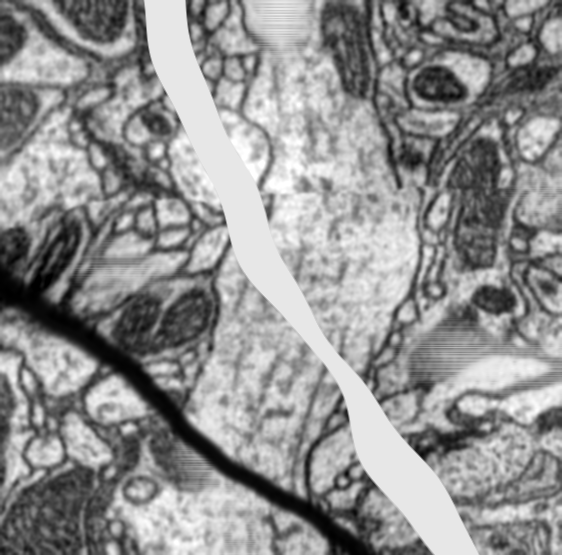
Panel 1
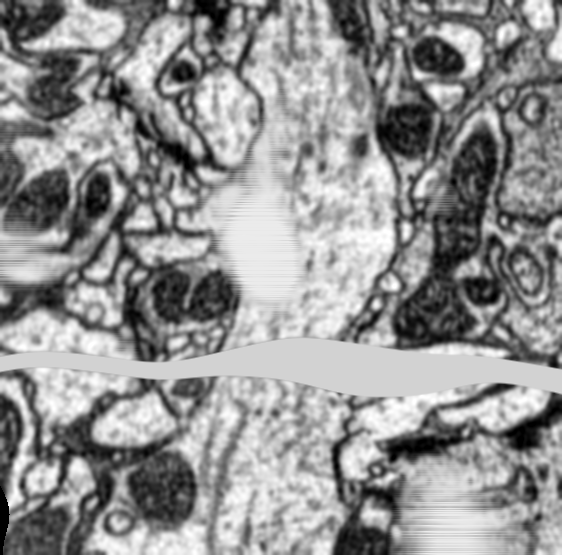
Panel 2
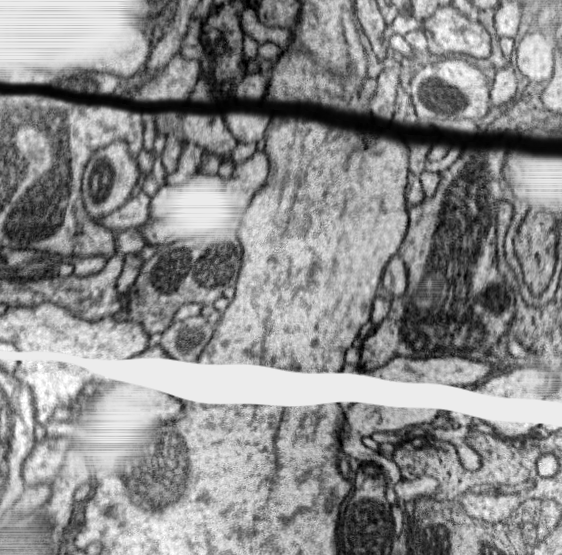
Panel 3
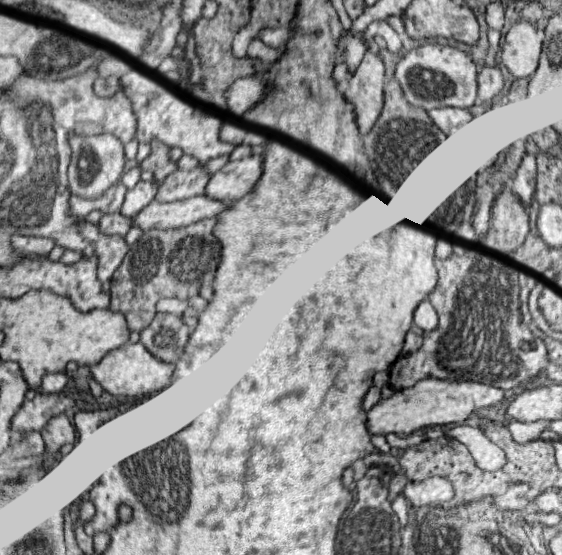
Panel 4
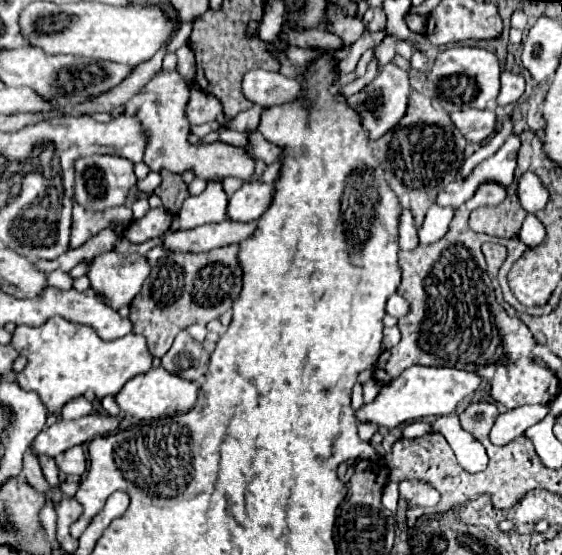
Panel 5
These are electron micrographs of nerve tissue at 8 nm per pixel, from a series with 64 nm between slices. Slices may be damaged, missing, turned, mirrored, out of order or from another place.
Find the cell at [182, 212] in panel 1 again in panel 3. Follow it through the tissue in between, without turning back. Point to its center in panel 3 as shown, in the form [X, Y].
[189, 164]

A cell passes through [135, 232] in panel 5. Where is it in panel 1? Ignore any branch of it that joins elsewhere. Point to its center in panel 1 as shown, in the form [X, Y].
[146, 221]

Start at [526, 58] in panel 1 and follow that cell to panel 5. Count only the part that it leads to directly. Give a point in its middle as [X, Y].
[513, 84]

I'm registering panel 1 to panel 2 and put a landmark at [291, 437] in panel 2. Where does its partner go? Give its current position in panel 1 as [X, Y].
[274, 437]

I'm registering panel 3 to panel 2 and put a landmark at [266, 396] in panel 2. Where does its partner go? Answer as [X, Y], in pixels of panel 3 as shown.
[263, 340]

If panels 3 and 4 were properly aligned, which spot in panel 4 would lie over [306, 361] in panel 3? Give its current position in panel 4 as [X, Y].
[320, 387]

